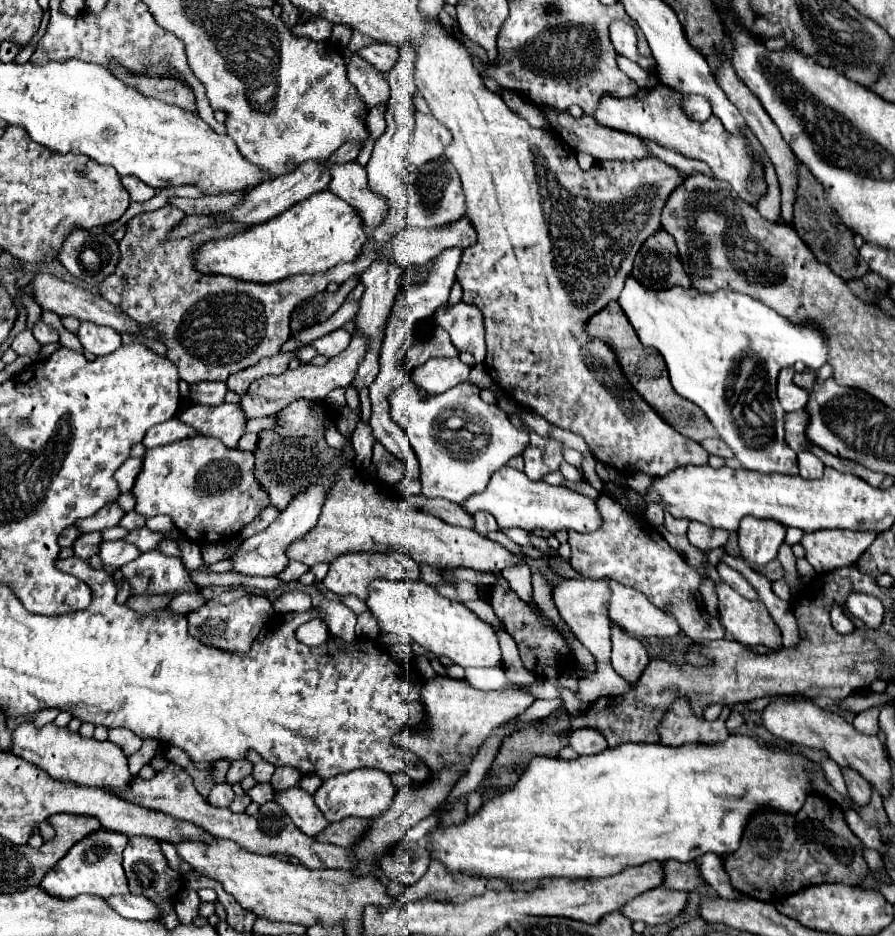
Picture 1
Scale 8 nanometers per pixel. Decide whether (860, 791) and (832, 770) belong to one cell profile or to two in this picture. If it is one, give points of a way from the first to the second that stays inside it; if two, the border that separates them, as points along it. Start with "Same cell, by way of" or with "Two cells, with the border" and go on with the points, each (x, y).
Two cells, with the border (842, 768), (842, 774), (844, 775), (846, 786), (848, 787), (847, 799)

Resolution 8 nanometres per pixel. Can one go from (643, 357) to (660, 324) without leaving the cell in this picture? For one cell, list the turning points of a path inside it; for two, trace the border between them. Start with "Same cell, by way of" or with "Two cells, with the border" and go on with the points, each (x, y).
Two cells, with the border (617, 301), (626, 318), (634, 327), (636, 334), (638, 334), (640, 342), (648, 348), (657, 350), (662, 355), (669, 372), (671, 385), (682, 396)

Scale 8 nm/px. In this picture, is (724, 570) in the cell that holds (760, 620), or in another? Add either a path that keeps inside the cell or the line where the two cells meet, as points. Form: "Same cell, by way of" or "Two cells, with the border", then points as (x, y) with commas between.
Two cells, with the border (716, 567), (721, 581), (730, 586), (731, 589), (734, 589), (738, 594), (750, 600), (759, 599)

